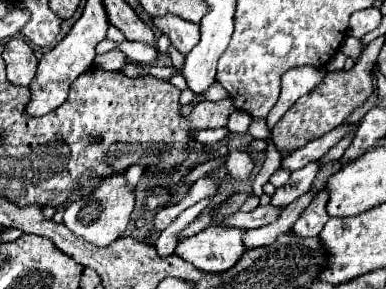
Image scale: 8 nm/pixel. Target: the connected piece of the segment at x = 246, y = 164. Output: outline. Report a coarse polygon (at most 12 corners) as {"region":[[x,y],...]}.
{"region":[[229,151],[225,165],[235,181],[253,173],[251,157]]}

